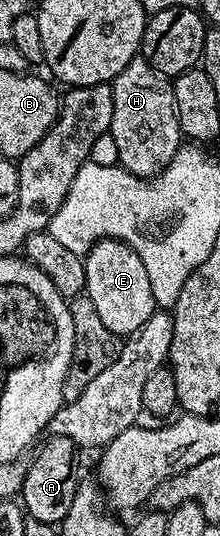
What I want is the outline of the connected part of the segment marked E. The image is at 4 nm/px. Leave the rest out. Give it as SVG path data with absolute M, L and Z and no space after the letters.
M100 240L84 257L84 265L86 295L90 302L94 302L94 310L98 310L98 318L102 318L106 330L115 336L133 336L158 311L142 258L138 258L138 254L134 254L134 250L122 241Z

